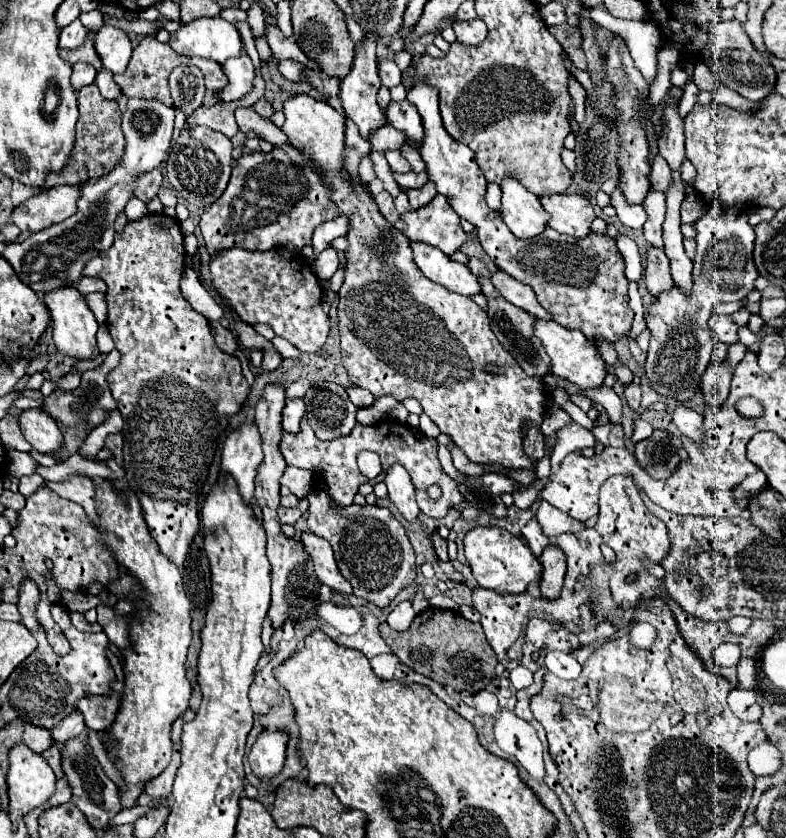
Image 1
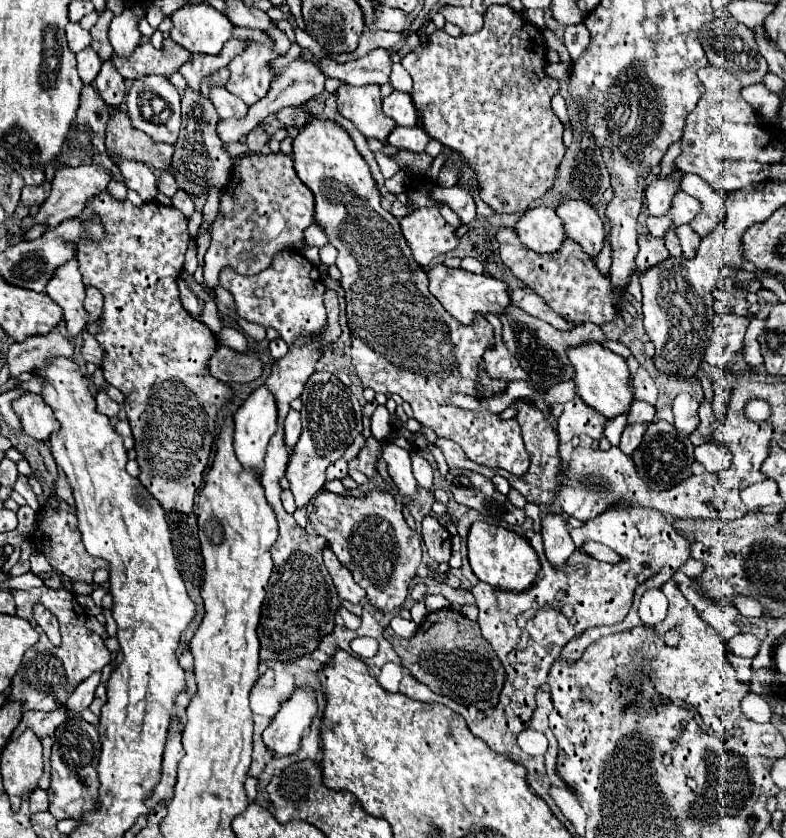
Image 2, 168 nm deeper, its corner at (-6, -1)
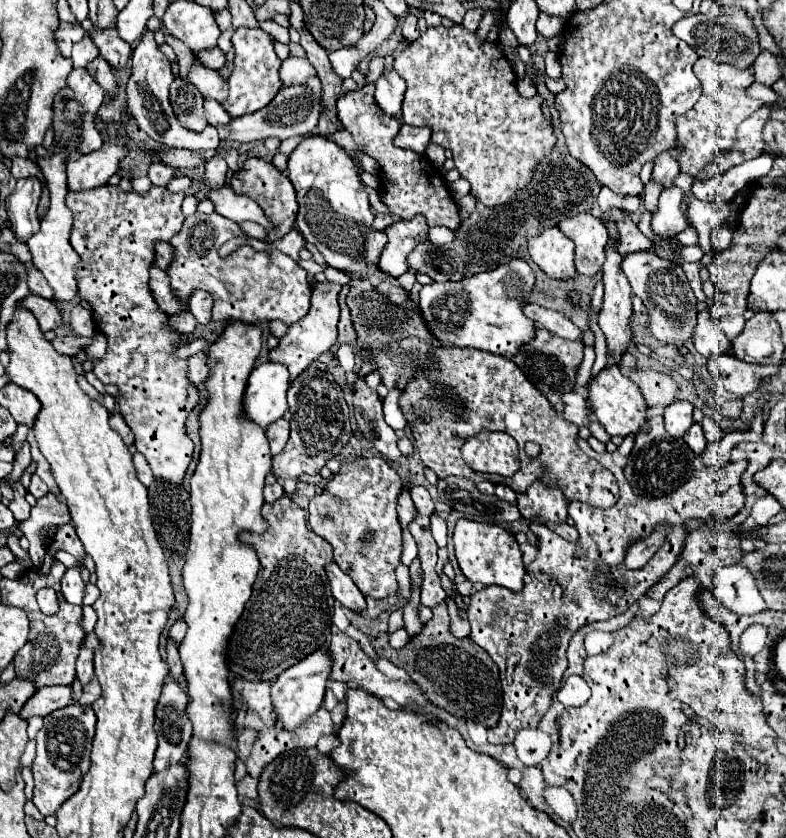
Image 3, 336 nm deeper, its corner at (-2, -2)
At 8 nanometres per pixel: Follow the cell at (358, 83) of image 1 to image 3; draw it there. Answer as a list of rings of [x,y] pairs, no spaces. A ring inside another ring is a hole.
[[[367,84],[365,88],[357,88],[351,92],[345,92],[337,100],[337,116],[345,130],[353,134],[353,140],[357,142],[359,150],[365,150],[371,158],[375,158],[383,170],[381,182],[383,182],[383,202],[389,206],[389,212],[409,220],[415,214],[423,214],[427,218],[429,226],[445,226],[445,228],[459,228],[459,210],[457,204],[447,190],[447,184],[437,168],[431,164],[425,164],[425,158],[403,148],[393,146],[393,136],[399,132],[399,120],[383,114],[383,110],[377,106],[373,98],[373,84]]]

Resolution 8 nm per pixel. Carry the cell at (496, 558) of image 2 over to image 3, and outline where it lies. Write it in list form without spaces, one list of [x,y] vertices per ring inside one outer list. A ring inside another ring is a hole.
[[[459,520],[453,530],[453,544],[455,544],[455,556],[459,560],[461,572],[467,576],[469,582],[485,584],[485,586],[495,584],[495,586],[509,588],[513,592],[523,590],[523,576],[525,576],[523,554],[511,532],[503,530],[497,524]]]

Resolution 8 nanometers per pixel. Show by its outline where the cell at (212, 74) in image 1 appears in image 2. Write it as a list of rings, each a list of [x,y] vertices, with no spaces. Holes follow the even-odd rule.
[[[167,39],[165,49],[155,49],[151,43],[137,45],[135,53],[131,57],[111,57],[113,65],[125,79],[139,79],[149,73],[157,73],[163,77],[169,77],[173,71],[177,71],[185,61],[188,61],[191,53],[175,45],[175,41]]]

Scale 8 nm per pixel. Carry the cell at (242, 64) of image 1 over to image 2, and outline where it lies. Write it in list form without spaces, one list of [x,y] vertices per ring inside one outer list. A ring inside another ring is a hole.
[[[273,27],[266,31],[269,39],[273,41],[273,47],[267,47],[263,43],[257,43],[257,41],[249,41],[245,45],[245,49],[229,63],[229,71],[231,71],[231,77],[227,81],[227,91],[231,91],[233,95],[237,95],[239,99],[243,99],[247,105],[253,105],[257,103],[259,99],[263,99],[269,91],[269,85],[271,85],[271,79],[273,79],[273,61],[281,55],[285,55],[291,47],[291,41],[287,39],[287,35],[280,29]]]

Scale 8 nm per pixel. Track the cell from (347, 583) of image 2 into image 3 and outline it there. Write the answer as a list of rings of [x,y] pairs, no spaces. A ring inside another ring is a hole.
[[[329,562],[325,566],[325,572],[327,572],[327,578],[331,582],[331,592],[333,592],[333,598],[337,602],[341,602],[345,608],[349,610],[363,610],[367,604],[365,604],[365,596],[361,594],[361,590],[355,586],[355,582],[335,564],[335,562]]]

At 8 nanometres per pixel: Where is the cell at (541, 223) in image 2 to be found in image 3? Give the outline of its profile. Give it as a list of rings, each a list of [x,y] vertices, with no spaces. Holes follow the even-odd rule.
[[[557,226],[543,230],[539,236],[527,240],[527,250],[535,264],[549,276],[549,278],[573,278],[575,264],[573,264],[573,242],[571,238],[563,236]]]

